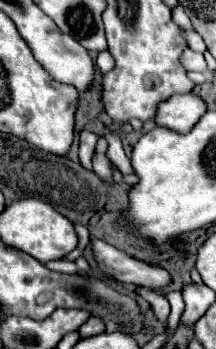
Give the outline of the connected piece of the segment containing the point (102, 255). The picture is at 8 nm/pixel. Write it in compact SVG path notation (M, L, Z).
M92 239L92 245L94 245L94 257L100 263L102 273L114 277L116 281L144 285L150 289L162 289L172 283L172 277L164 267L134 259L128 253L100 239Z

